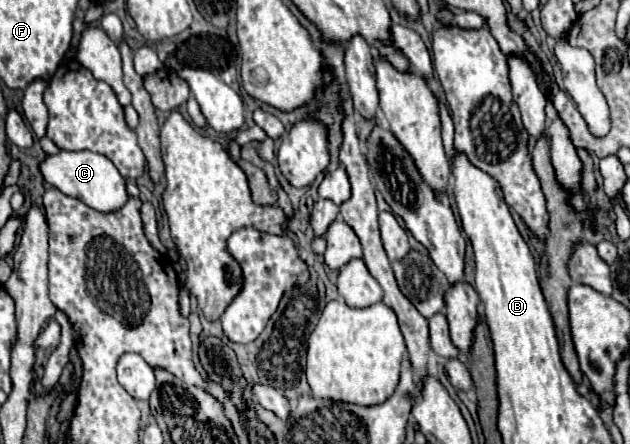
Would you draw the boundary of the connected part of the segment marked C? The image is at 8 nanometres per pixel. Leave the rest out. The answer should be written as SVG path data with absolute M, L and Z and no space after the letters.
M60 151L54 157L46 155L46 159L40 161L40 173L48 185L60 189L64 195L84 201L88 207L96 211L116 211L128 201L124 177L118 173L114 163L100 153Z

